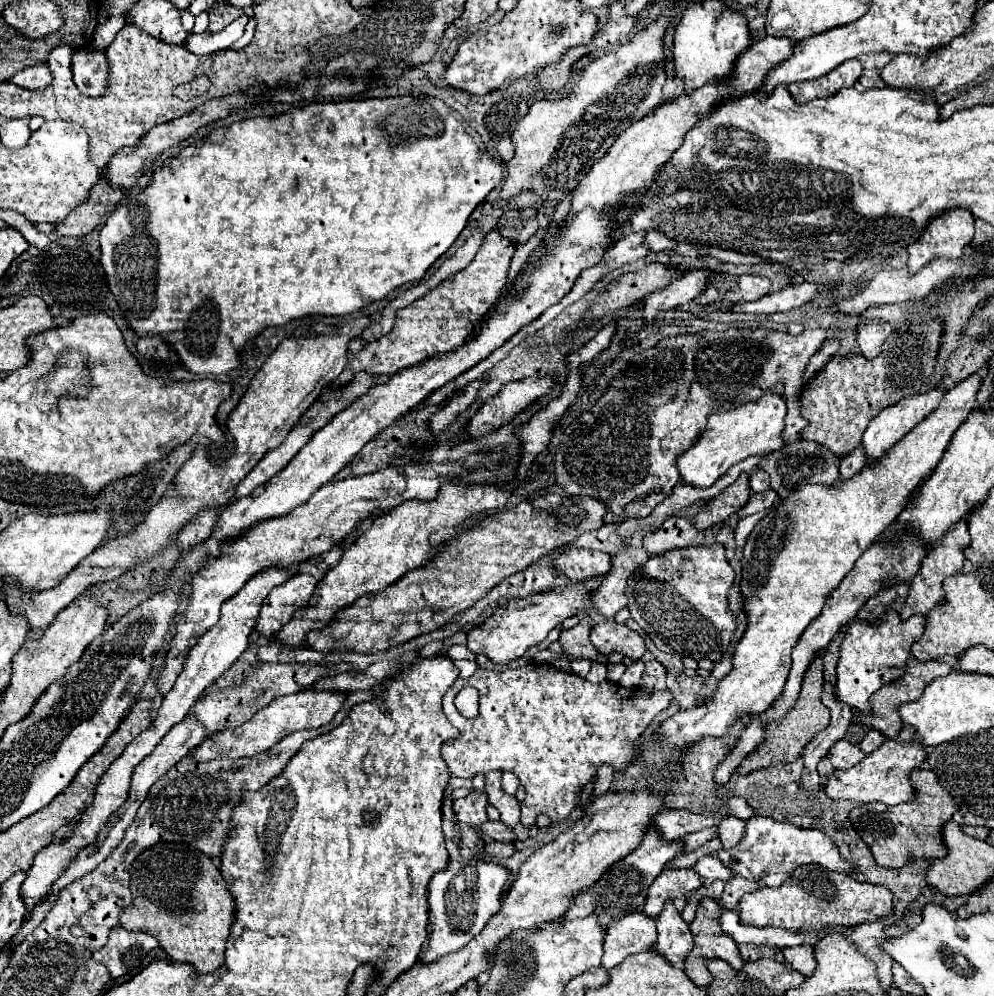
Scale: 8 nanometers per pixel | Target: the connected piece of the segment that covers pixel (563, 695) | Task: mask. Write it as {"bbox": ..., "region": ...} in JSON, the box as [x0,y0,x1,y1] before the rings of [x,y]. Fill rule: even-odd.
{"bbox":[442,662,672,828],"region":[[[530,662],[528,666],[502,672],[478,668],[470,678],[458,678],[444,696],[444,714],[452,726],[460,730],[460,736],[442,746],[442,758],[446,760],[450,774],[458,778],[474,778],[476,774],[488,774],[492,770],[516,774],[526,790],[520,822],[526,828],[532,828],[536,816],[546,814],[552,820],[552,826],[560,826],[576,806],[578,788],[592,780],[600,764],[608,762],[614,770],[620,770],[632,762],[632,746],[646,726],[670,706],[670,700],[672,696],[666,690],[646,694],[642,688],[622,688],[612,682],[592,684],[576,674],[562,672],[552,664]],[[464,686],[474,686],[480,694],[480,714],[474,720],[464,718],[454,706],[454,698]]]}

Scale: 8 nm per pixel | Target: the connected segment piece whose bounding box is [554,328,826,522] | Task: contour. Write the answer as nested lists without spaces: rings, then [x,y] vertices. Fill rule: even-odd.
[[[728,328],[726,332],[710,332],[710,330],[700,330],[696,334],[680,334],[680,336],[668,336],[660,340],[656,346],[640,352],[622,372],[620,376],[614,376],[610,384],[606,386],[604,394],[594,402],[594,406],[588,412],[582,412],[576,416],[576,420],[564,430],[562,440],[558,444],[556,456],[554,456],[554,474],[556,474],[556,484],[572,496],[590,496],[602,504],[606,504],[606,522],[622,522],[628,518],[642,518],[648,516],[656,504],[660,504],[664,498],[670,496],[672,488],[678,484],[680,474],[676,470],[676,456],[686,452],[698,438],[698,434],[706,428],[706,420],[714,412],[726,412],[732,408],[740,408],[746,402],[758,402],[762,394],[766,394],[776,382],[782,382],[786,386],[786,394],[794,394],[800,384],[802,384],[802,374],[808,366],[808,360],[820,350],[822,342],[826,340],[826,330],[804,330],[802,334],[794,336],[788,332],[776,332],[776,330],[766,330],[766,328]]]

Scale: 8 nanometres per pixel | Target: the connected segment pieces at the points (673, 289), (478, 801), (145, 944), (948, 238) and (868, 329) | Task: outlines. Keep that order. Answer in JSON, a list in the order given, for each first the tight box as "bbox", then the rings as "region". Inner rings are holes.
[{"bbox":[642,270,712,322],"region":[[[692,270],[692,272],[686,272],[684,276],[672,280],[658,294],[644,296],[642,302],[644,302],[644,318],[646,318],[646,322],[652,322],[652,318],[660,310],[676,308],[676,306],[680,306],[684,302],[690,302],[696,296],[700,296],[704,292],[706,284],[708,284],[710,274],[712,274],[710,270]]]},{"bbox":[454,792,488,826],"region":[[[470,792],[464,798],[454,800],[454,814],[460,822],[468,826],[480,826],[488,820],[486,816],[486,806],[488,806],[488,796],[480,792]]]},{"bbox":[94,926,158,978],"region":[[[118,926],[110,930],[108,944],[94,952],[94,960],[104,964],[112,978],[118,978],[138,968],[154,948],[158,948],[156,936],[148,932],[130,932]]]},{"bbox":[908,208,974,274],"region":[[[956,208],[930,222],[922,238],[908,246],[908,272],[916,274],[934,258],[960,258],[962,250],[972,244],[974,216]]]},{"bbox":[858,320,894,360],"region":[[[870,320],[864,324],[858,324],[858,344],[860,344],[862,356],[866,356],[870,360],[876,358],[878,352],[882,352],[882,344],[892,334],[894,334],[894,328],[886,322]]]}]

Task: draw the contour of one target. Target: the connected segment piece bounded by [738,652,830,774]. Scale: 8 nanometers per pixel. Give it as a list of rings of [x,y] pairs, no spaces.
[[[818,652],[814,656],[814,660],[810,662],[806,674],[804,674],[804,680],[802,680],[802,690],[800,690],[800,696],[794,704],[794,708],[790,708],[786,712],[786,716],[778,722],[770,722],[766,724],[764,728],[764,740],[762,744],[750,754],[746,756],[746,760],[742,760],[742,764],[738,766],[738,772],[740,774],[750,774],[758,768],[766,768],[766,766],[772,766],[774,762],[792,762],[796,760],[800,754],[802,754],[802,748],[810,742],[810,738],[828,726],[830,722],[830,712],[828,708],[822,704],[820,696],[822,696],[822,690],[824,690],[824,672],[822,672],[822,654],[824,652]]]

